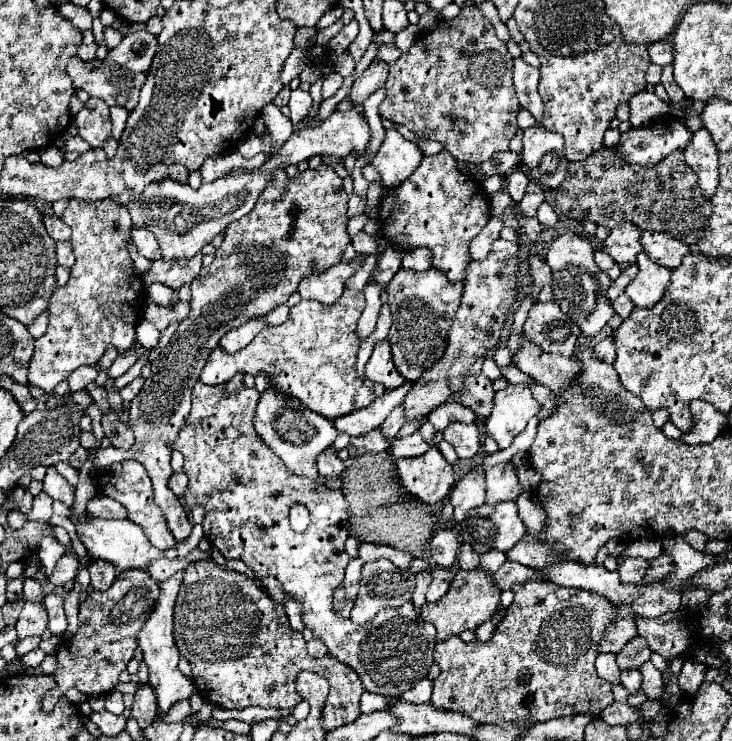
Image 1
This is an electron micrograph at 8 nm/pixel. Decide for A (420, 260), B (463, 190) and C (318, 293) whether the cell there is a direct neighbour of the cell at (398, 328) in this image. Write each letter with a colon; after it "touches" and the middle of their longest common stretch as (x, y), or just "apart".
A: touches (415, 270)
B: touches (444, 276)
C: apart

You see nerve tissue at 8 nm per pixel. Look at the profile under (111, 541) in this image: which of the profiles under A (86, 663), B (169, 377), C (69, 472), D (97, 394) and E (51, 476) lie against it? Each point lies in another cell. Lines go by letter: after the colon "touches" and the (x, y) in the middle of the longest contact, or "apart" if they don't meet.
A: touches (132, 568)
B: touches (93, 456)
C: touches (79, 479)
D: touches (98, 407)
E: touches (74, 497)

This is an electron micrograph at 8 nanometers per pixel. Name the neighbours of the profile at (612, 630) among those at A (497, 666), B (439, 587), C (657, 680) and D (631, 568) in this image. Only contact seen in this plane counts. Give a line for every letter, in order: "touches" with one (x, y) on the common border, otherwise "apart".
A: touches (602, 635)
B: apart
C: apart
D: apart

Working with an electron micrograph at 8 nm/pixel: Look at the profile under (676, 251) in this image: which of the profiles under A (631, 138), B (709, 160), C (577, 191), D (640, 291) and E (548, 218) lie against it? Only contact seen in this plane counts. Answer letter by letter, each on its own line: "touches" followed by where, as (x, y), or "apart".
A: apart
B: apart
C: touches (669, 236)
D: touches (655, 261)
E: apart

